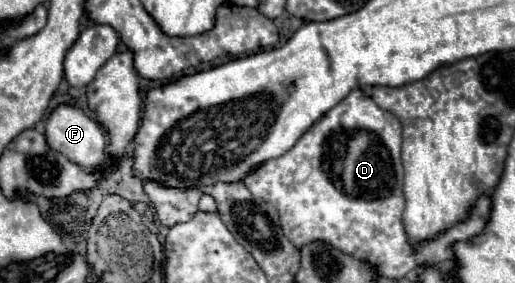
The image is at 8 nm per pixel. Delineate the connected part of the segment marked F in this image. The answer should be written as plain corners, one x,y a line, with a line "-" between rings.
60,104
50,114
50,118
46,120
46,140
52,150
58,150
66,158
70,158
70,162
74,162
82,168
88,168
88,170
102,166
108,158
108,154
106,154
108,138
104,134
104,130
94,120
90,120
82,110
78,110
74,106

